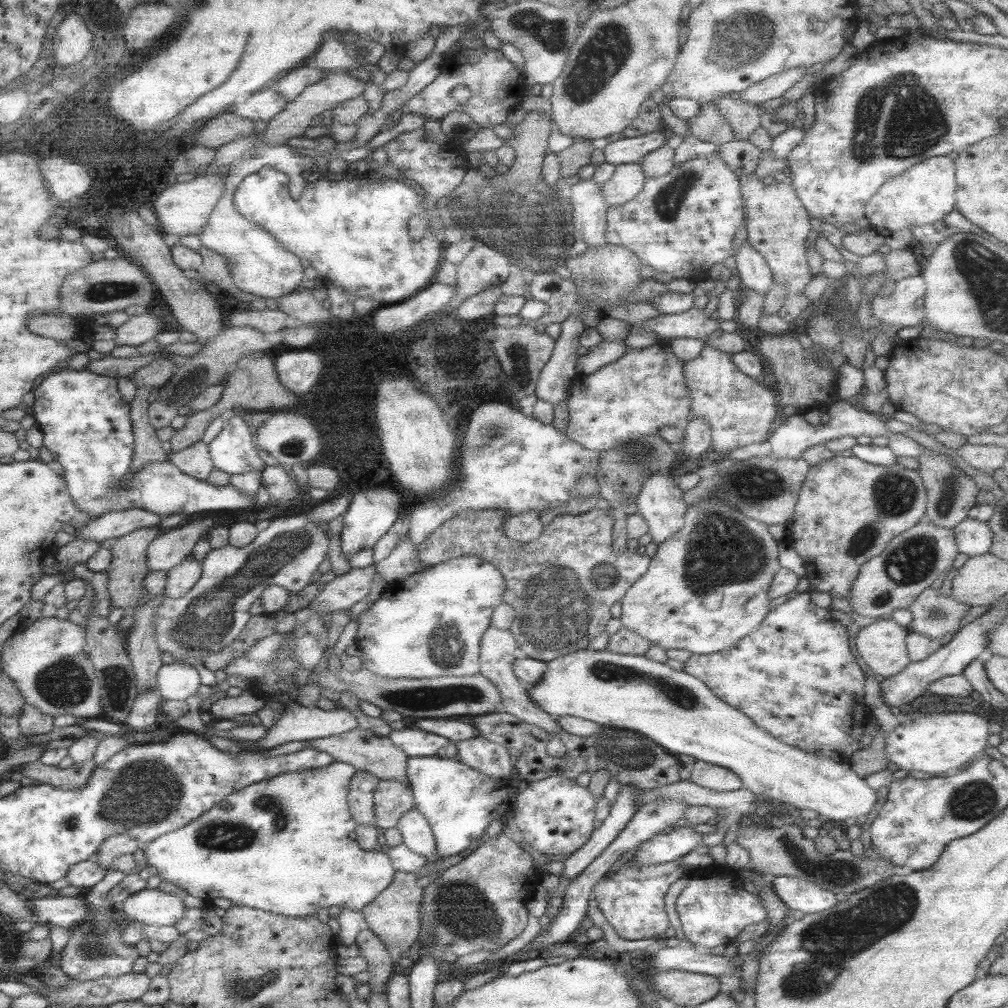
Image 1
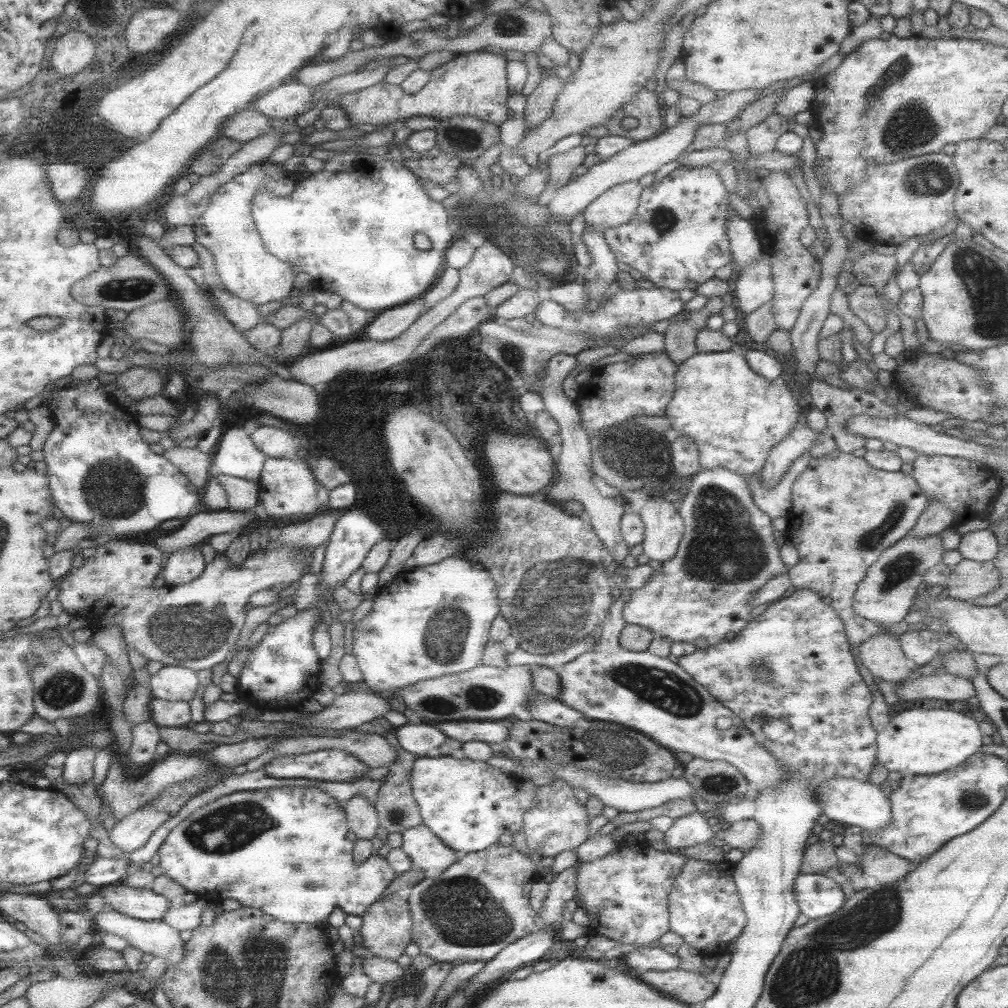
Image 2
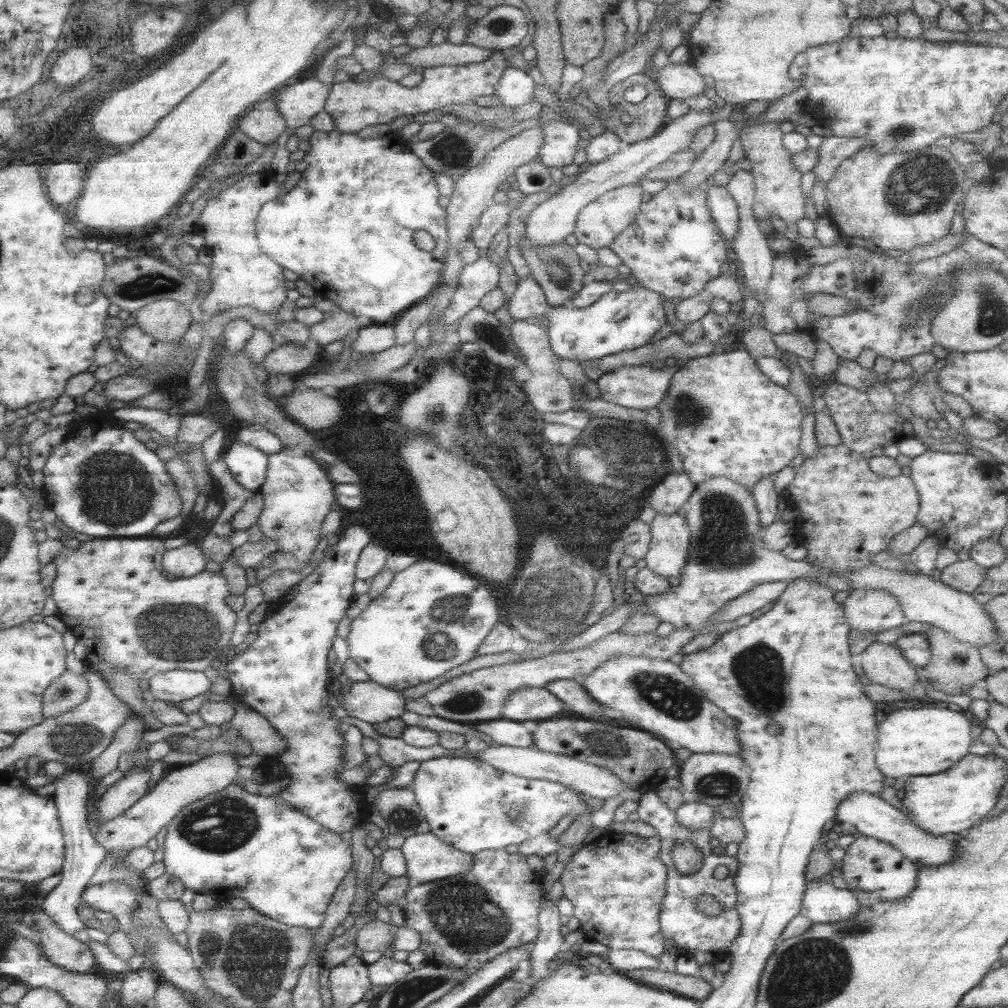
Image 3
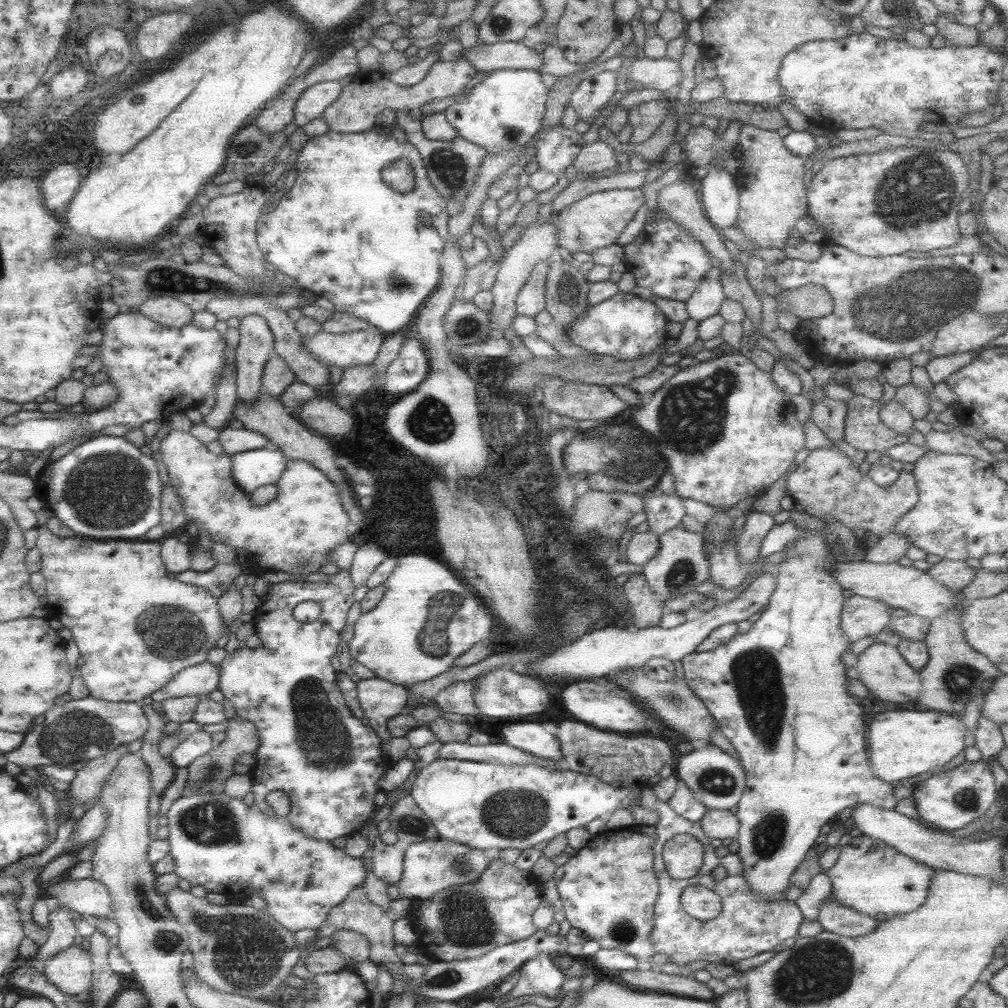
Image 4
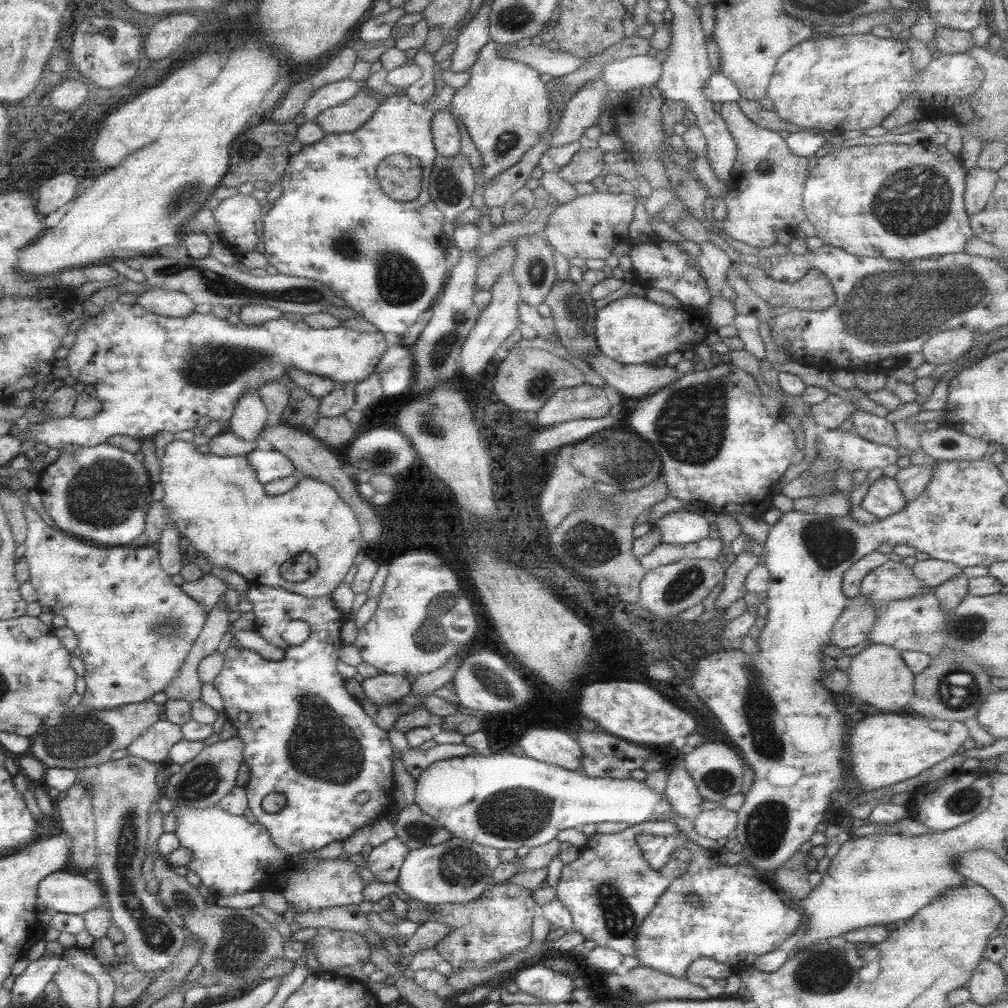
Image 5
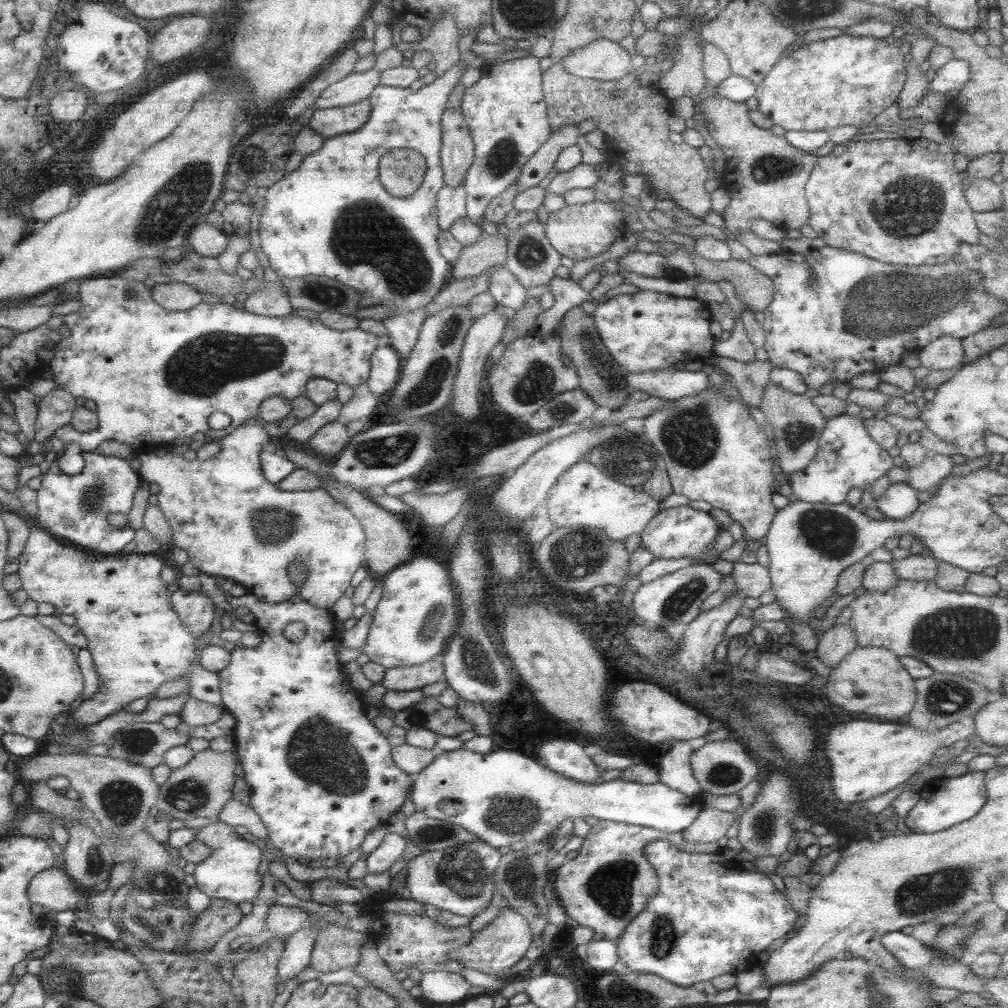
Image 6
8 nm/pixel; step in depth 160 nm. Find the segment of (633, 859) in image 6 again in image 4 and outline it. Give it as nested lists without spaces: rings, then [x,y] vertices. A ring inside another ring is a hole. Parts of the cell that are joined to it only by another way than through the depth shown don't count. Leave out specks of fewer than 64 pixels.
[[[636,825],[621,831],[605,830],[600,835],[591,836],[587,845],[580,848],[563,865],[556,866],[552,880],[559,900],[563,903],[563,915],[571,928],[580,930],[589,941],[595,941],[599,949],[619,950],[640,965],[651,968],[651,957],[655,954],[651,945],[653,930],[653,908],[658,896],[658,882],[652,867],[652,846],[655,842],[653,825]],[[675,835],[662,846],[665,870],[675,881],[689,880],[697,876],[702,854],[702,844],[689,835]]]

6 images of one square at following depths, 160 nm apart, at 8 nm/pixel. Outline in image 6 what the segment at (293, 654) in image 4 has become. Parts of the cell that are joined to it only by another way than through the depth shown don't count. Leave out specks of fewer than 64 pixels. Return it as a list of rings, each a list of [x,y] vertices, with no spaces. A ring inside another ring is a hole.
[[[245,594],[238,597],[226,597],[227,604],[234,609],[238,606],[246,608],[254,616],[254,625],[256,632],[260,635],[259,646],[253,649],[247,649],[237,646],[229,646],[229,662],[219,671],[220,704],[224,712],[234,720],[234,730],[231,736],[234,738],[234,750],[237,760],[244,772],[243,779],[250,788],[250,797],[248,806],[251,807],[260,818],[262,826],[267,830],[267,838],[277,853],[284,854],[291,858],[309,858],[309,860],[320,860],[323,858],[333,858],[335,861],[352,850],[360,847],[361,841],[365,835],[387,823],[391,814],[399,812],[403,801],[408,797],[408,792],[413,782],[413,775],[405,774],[400,768],[397,768],[389,756],[392,747],[387,739],[381,734],[371,719],[367,719],[365,705],[360,693],[354,691],[349,685],[347,674],[339,671],[341,666],[336,657],[336,650],[339,646],[340,632],[334,628],[333,618],[329,610],[324,608],[315,608],[307,604],[302,598],[294,596],[291,600],[278,602],[277,604],[267,604],[251,594]],[[298,622],[303,625],[303,634],[290,643],[283,635],[282,630],[286,624]]]

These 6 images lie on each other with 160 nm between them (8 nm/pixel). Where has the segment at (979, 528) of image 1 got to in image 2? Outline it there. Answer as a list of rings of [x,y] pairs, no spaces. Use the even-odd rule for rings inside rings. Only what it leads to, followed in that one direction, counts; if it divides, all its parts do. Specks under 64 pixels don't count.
[[[989,528],[968,532],[961,536],[956,552],[964,560],[993,561],[998,551],[997,540]]]

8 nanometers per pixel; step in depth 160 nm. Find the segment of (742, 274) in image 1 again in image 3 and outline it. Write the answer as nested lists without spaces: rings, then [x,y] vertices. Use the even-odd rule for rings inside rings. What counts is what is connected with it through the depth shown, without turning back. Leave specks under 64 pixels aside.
[[[709,185],[706,190],[706,205],[715,229],[721,237],[730,242],[737,234],[739,226],[735,201],[724,186]]]

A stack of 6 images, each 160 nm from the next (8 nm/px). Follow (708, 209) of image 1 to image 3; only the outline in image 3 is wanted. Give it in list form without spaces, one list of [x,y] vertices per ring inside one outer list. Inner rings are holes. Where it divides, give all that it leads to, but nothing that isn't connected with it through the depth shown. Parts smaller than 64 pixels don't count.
[[[678,178],[667,180],[666,183],[661,191],[640,204],[632,222],[615,236],[608,247],[619,257],[621,264],[629,268],[635,285],[656,292],[663,299],[686,299],[701,291],[705,283],[724,268],[730,243],[719,235],[709,216],[706,205],[707,183],[703,182],[689,192],[682,188]]]

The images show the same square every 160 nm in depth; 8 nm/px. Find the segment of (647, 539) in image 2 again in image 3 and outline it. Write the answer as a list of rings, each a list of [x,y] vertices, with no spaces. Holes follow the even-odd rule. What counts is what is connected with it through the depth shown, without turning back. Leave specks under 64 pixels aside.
[[[656,514],[648,524],[650,541],[643,560],[646,568],[661,579],[674,582],[687,563],[690,530],[685,519],[674,514]]]

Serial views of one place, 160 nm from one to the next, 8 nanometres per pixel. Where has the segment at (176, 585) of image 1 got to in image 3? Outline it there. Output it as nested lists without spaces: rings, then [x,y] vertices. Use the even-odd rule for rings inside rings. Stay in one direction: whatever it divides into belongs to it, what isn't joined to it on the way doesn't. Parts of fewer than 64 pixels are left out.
[[[190,543],[173,550],[162,550],[160,569],[178,577],[190,577],[202,572],[206,562],[201,550]]]

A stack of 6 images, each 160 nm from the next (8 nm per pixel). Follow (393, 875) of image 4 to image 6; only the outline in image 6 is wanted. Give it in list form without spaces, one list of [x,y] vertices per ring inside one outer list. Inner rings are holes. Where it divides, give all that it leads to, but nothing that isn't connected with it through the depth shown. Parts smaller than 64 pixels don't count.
[[[385,833],[375,850],[363,856],[368,873],[377,874],[388,870],[395,860],[401,859],[401,852],[405,848],[405,840],[397,833]]]

